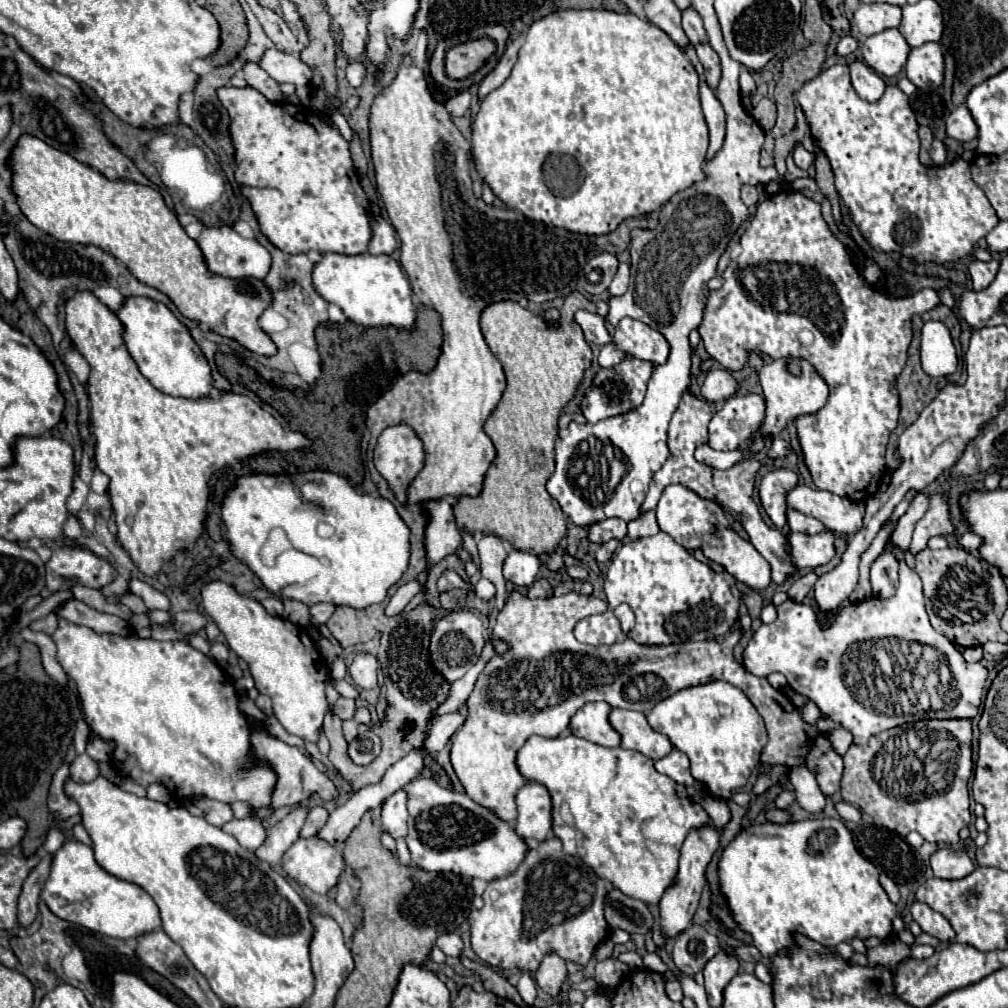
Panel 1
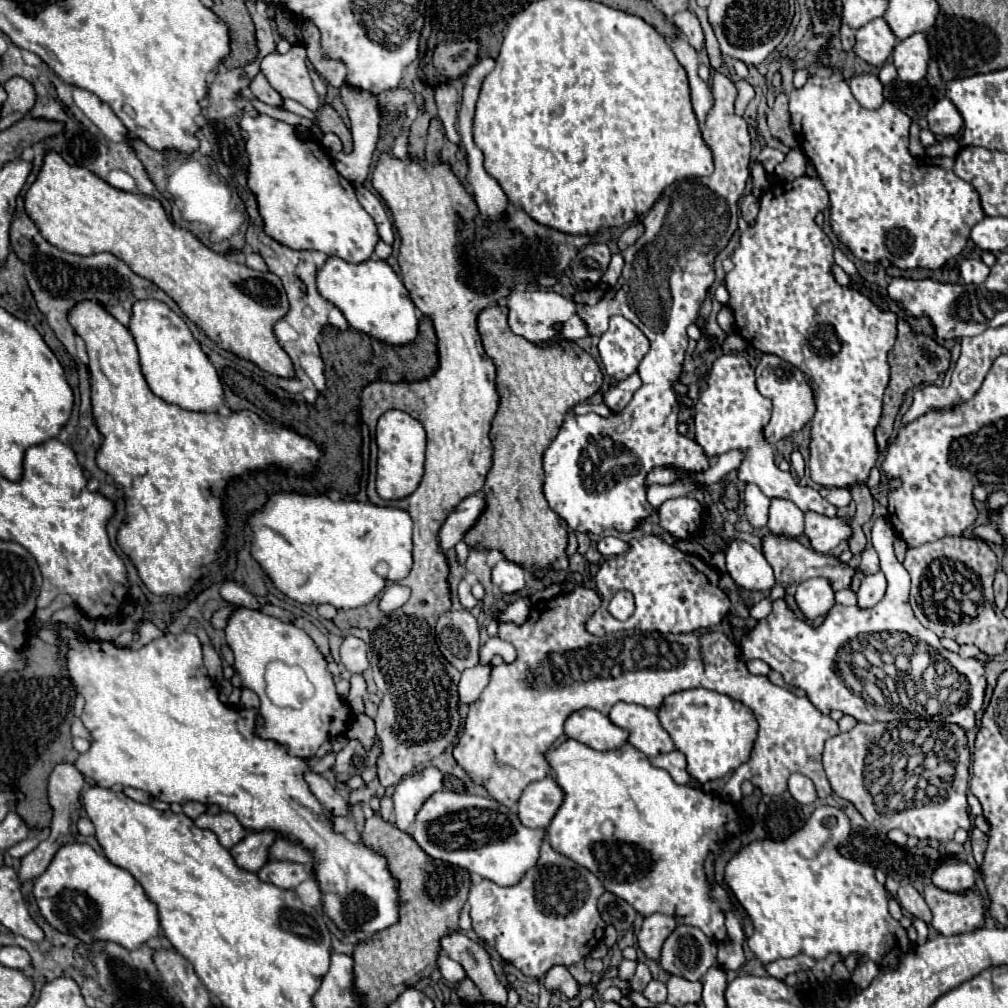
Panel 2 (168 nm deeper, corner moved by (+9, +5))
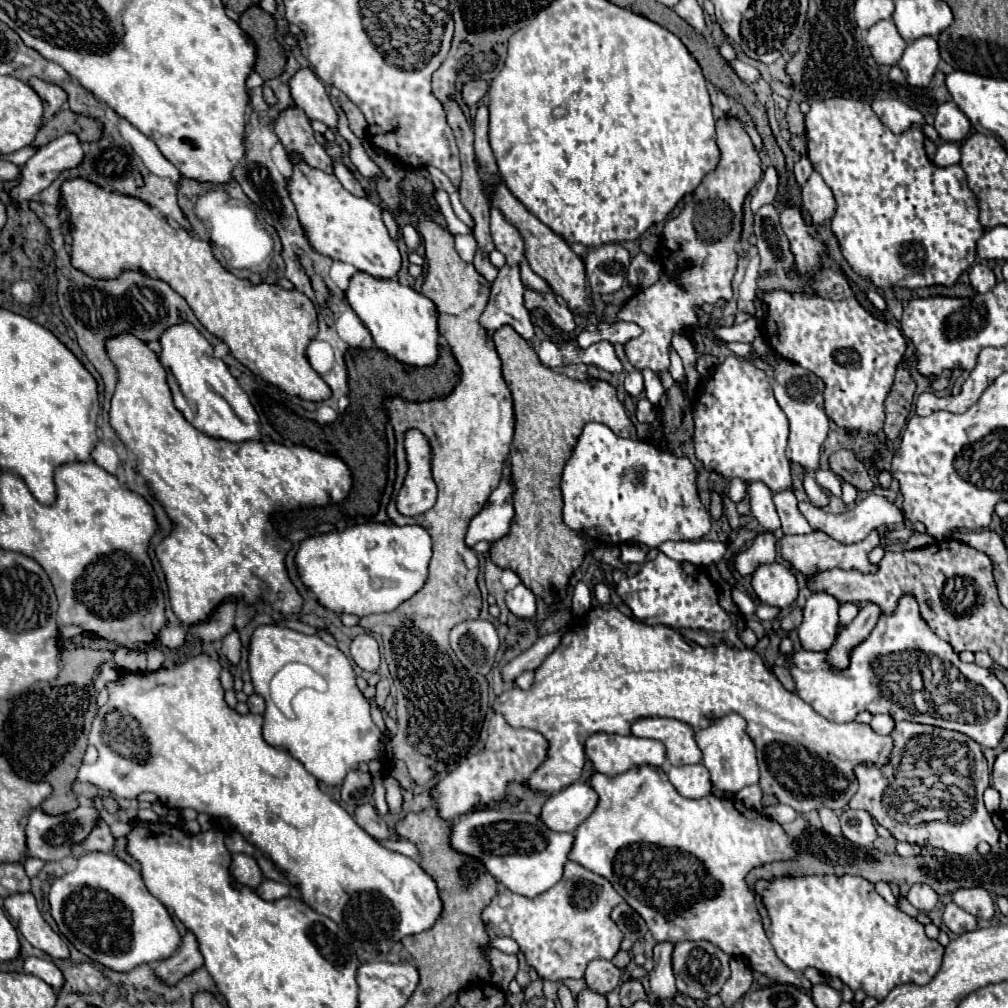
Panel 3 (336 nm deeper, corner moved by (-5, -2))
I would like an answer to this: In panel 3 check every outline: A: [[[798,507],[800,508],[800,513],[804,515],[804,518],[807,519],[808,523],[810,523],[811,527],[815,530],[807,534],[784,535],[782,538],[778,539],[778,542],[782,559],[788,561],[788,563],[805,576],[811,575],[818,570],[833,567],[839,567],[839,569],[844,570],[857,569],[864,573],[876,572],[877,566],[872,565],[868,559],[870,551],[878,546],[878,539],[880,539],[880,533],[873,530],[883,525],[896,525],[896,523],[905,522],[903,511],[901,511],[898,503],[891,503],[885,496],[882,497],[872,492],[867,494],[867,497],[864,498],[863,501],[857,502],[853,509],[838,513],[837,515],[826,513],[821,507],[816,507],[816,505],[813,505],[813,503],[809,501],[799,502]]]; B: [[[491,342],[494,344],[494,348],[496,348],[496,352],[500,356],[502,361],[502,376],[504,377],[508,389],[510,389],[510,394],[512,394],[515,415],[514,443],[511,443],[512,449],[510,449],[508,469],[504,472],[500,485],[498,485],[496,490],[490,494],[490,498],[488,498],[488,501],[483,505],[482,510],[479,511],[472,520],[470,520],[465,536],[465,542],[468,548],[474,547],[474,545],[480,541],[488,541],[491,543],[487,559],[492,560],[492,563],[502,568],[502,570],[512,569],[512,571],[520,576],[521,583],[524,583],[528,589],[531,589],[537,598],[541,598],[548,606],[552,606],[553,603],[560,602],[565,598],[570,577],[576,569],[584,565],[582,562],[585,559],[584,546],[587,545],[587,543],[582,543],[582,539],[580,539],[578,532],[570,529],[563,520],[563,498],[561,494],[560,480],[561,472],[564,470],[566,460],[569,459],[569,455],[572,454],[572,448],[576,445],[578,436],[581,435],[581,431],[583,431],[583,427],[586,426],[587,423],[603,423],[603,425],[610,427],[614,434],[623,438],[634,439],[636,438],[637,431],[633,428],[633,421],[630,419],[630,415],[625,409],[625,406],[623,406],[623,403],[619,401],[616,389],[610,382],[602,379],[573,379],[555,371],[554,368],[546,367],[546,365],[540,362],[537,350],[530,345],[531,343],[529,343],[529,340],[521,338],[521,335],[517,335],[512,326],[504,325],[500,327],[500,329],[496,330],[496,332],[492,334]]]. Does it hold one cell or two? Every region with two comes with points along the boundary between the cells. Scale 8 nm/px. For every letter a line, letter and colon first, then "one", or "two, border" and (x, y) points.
A: two, border (872, 529), (861, 540), (850, 543), (838, 542), (825, 532), (815, 530)
B: two, border (507, 470), (509, 481), (513, 488), (511, 499), (514, 513), (507, 532), (491, 544)

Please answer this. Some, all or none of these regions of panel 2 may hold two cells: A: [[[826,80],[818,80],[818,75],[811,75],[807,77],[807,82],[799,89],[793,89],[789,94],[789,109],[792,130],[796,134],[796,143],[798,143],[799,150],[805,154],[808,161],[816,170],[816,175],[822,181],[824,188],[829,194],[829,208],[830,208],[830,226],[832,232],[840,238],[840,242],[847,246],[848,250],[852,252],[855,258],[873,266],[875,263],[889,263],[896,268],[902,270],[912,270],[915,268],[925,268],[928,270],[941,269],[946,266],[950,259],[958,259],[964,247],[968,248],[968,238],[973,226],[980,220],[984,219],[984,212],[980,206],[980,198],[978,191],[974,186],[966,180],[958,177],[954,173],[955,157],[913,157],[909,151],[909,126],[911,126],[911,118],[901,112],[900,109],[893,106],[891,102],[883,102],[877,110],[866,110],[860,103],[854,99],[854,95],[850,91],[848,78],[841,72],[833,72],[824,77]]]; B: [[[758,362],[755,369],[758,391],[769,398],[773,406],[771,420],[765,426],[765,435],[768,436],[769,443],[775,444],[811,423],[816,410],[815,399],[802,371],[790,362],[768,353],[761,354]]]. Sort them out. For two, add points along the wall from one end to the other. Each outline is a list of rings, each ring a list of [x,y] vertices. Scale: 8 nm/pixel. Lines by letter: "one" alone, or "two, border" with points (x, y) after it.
A: one
B: one

